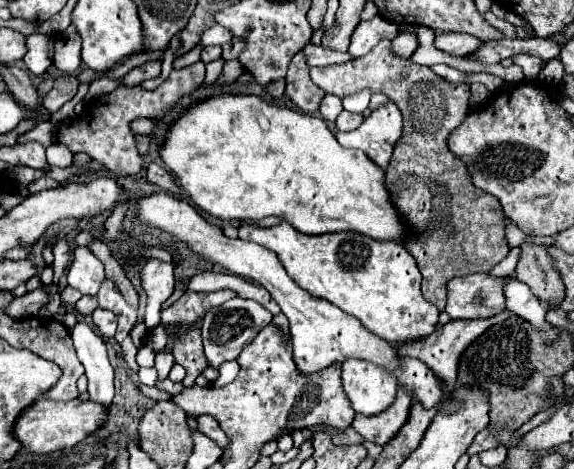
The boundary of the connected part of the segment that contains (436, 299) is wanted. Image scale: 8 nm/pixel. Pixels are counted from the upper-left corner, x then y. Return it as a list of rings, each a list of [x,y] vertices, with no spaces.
[[[382,40],[378,46],[374,46],[374,50],[370,50],[370,54],[356,58],[352,62],[310,68],[310,78],[326,94],[342,98],[348,94],[356,94],[362,88],[368,88],[372,92],[384,92],[400,108],[404,120],[402,138],[396,142],[392,160],[386,168],[386,188],[392,194],[394,206],[400,210],[402,218],[410,224],[412,236],[406,240],[404,248],[416,258],[418,268],[422,272],[422,294],[442,312],[446,304],[448,280],[452,280],[454,276],[488,272],[510,252],[510,246],[506,242],[506,218],[502,208],[498,206],[498,200],[490,194],[484,194],[482,190],[476,190],[474,184],[470,182],[464,162],[458,160],[446,148],[446,138],[450,130],[454,130],[468,114],[468,96],[470,96],[468,86],[446,82],[444,78],[436,76],[428,66],[418,66],[412,60],[392,56],[390,40]]]

